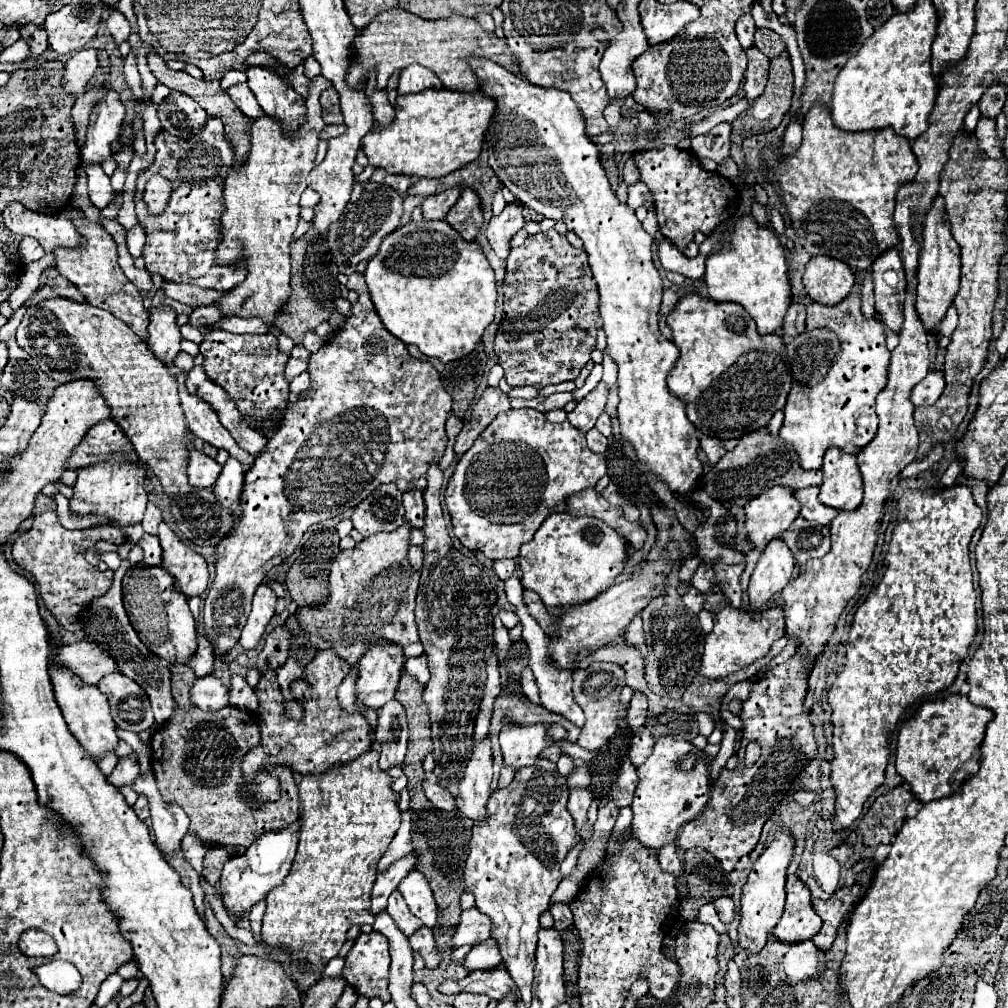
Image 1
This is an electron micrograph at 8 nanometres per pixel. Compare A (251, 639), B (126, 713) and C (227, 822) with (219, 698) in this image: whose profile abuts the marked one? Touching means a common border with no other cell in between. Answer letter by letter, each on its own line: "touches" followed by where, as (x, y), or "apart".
A: apart
B: apart
C: touches (209, 710)

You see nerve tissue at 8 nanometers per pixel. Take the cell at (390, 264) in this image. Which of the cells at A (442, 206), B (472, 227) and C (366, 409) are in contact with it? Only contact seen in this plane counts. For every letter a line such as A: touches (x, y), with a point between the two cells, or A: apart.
A: touches (434, 220)
B: touches (458, 232)
C: touches (379, 316)

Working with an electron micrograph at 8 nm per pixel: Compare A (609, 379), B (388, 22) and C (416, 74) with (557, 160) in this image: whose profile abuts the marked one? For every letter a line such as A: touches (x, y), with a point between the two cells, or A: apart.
A: touches (615, 365)
B: touches (495, 63)
C: apart

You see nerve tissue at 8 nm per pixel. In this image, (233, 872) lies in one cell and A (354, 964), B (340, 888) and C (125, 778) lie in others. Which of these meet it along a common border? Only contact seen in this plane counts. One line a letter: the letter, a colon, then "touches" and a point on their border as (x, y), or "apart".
A: apart
B: touches (292, 861)
C: apart

